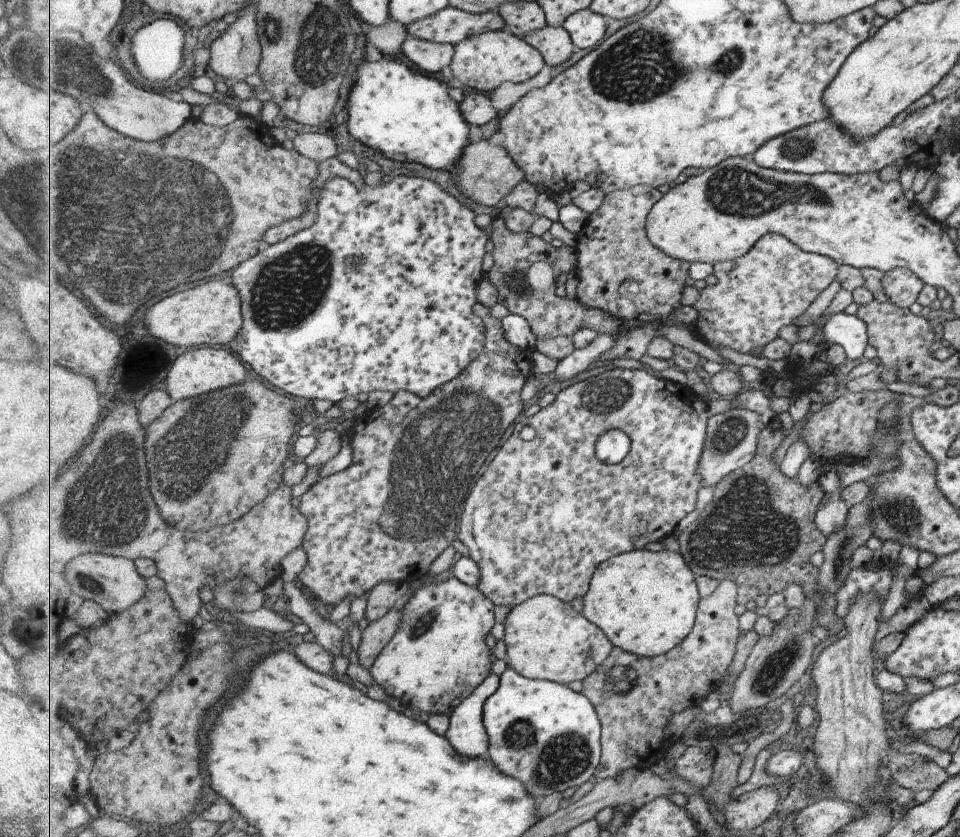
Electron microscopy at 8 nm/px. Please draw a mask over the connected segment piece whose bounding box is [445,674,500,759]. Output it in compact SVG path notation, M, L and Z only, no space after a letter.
M491 674L452 712L450 730L445 736L461 754L488 758L490 737L484 724L484 708L499 690L499 676Z

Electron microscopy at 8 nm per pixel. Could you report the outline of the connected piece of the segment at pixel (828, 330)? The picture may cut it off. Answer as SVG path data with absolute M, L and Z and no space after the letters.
M838 313L830 316L820 330L820 336L827 340L826 345L841 346L850 365L863 360L867 346L865 324L859 318Z

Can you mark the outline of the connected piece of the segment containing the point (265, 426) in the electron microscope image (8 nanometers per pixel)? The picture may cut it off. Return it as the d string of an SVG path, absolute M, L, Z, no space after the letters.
M245 380L243 383L231 385L229 387L218 389L191 399L175 401L174 404L161 416L147 427L147 450L148 468L151 468L152 492L155 490L155 500L158 508L161 510L162 518L169 524L179 528L181 531L188 530L190 533L201 533L212 530L214 527L227 525L243 519L249 512L254 511L256 507L269 496L272 496L280 487L283 486L283 472L287 468L285 460L292 457L293 444L297 439L297 432L300 428L296 409L297 402L281 394L273 388L267 388L263 382L251 382Z

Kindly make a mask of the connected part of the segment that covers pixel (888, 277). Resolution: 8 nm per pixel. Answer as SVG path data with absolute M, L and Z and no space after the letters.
M896 267L884 272L882 286L890 303L907 308L916 302L924 283L911 270Z

